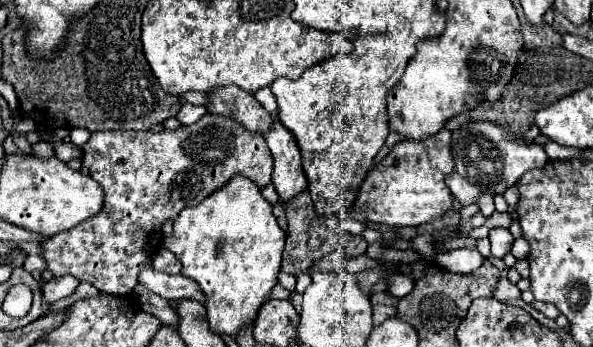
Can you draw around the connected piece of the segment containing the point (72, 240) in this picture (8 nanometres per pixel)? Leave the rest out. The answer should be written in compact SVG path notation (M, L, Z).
M207 113L197 123L189 127L179 127L175 131L95 131L91 139L81 147L83 165L89 167L89 175L103 187L105 201L99 215L71 227L71 231L61 231L41 243L41 257L47 261L47 269L55 277L73 275L79 281L87 281L103 293L129 295L137 285L141 269L151 267L153 255L161 243L161 227L167 219L175 219L181 207L199 205L213 191L219 191L233 175L243 175L251 179L259 189L271 183L273 159L263 137L257 133L243 131L243 127L231 119Z

